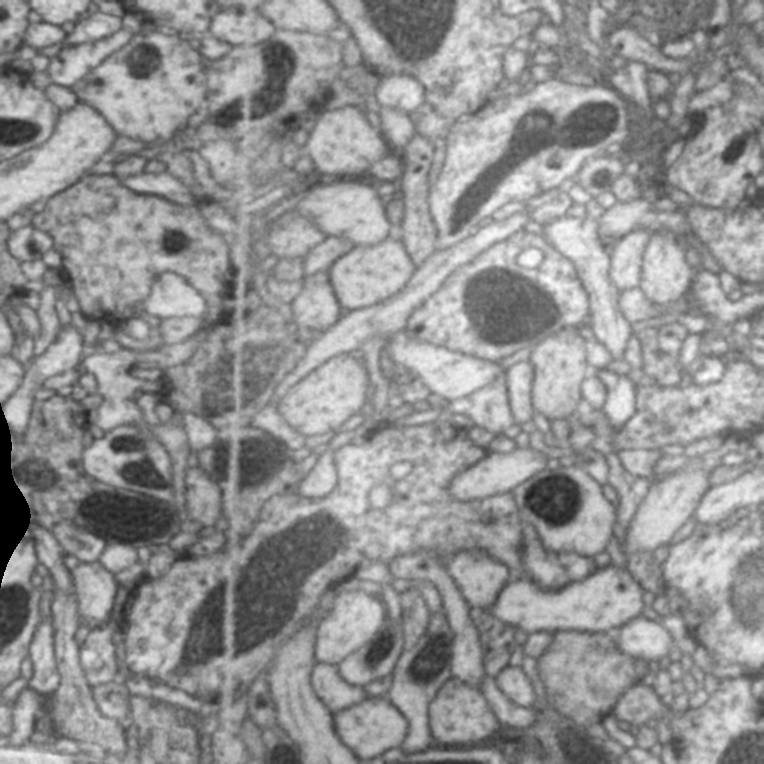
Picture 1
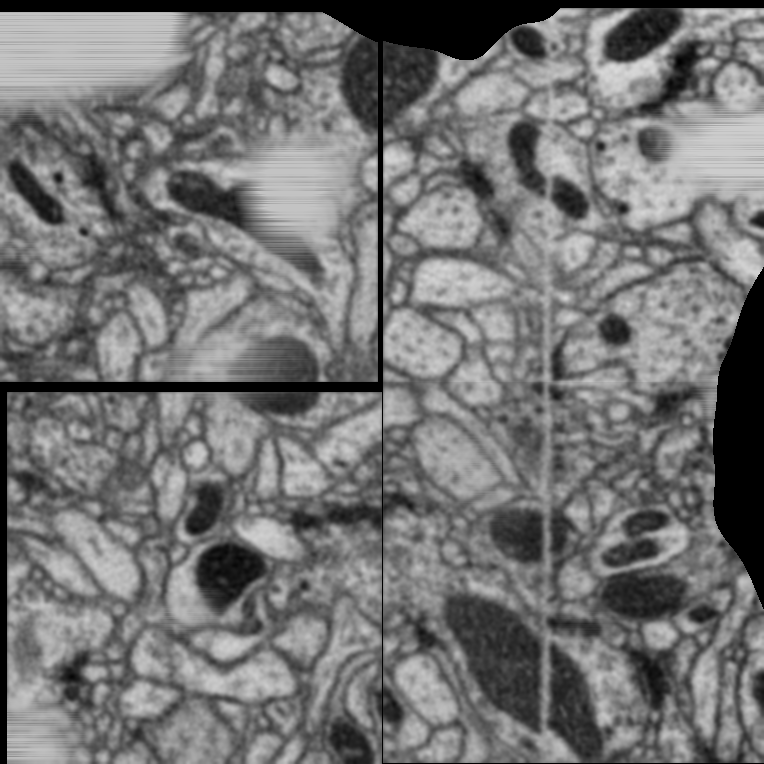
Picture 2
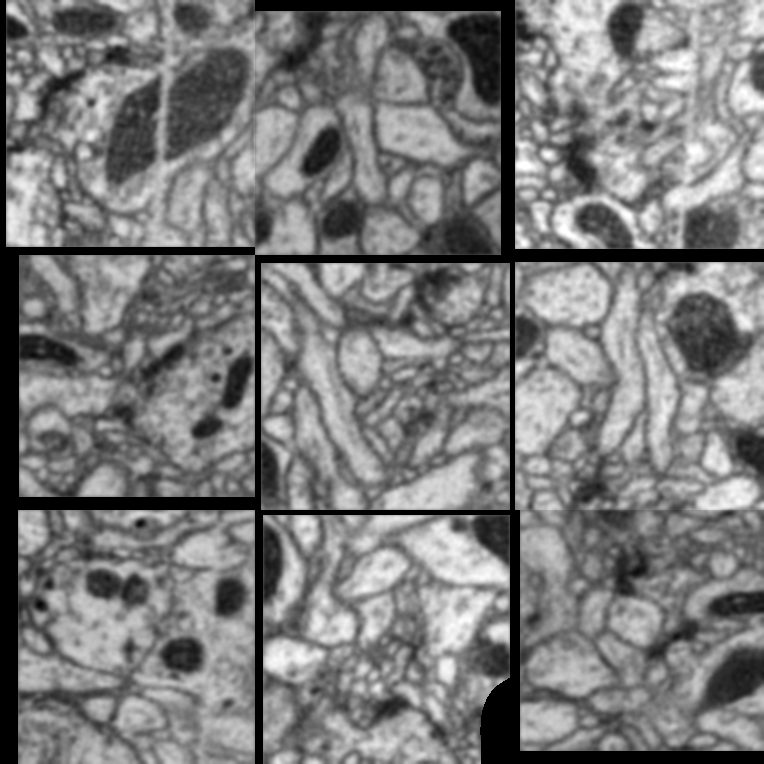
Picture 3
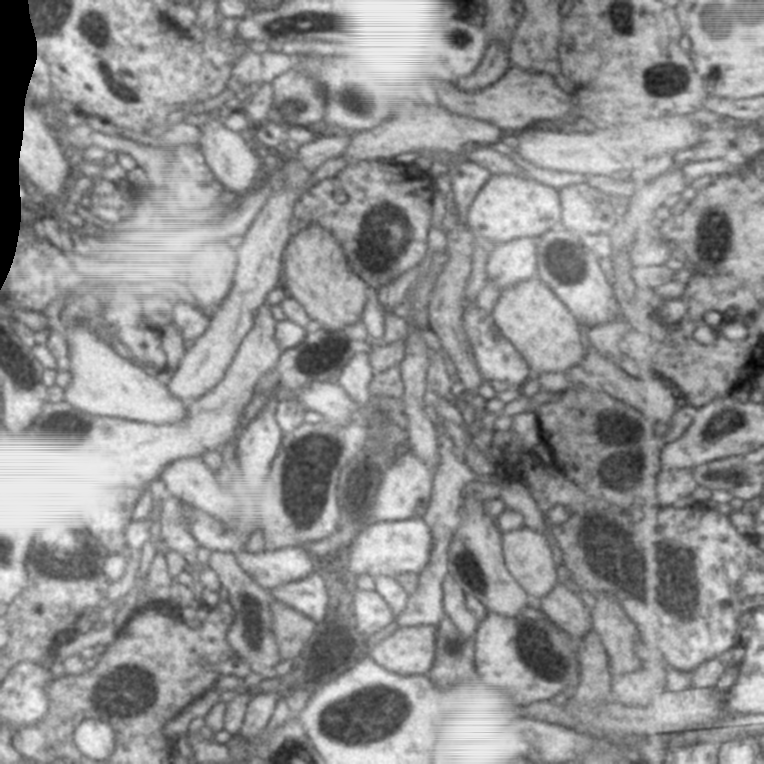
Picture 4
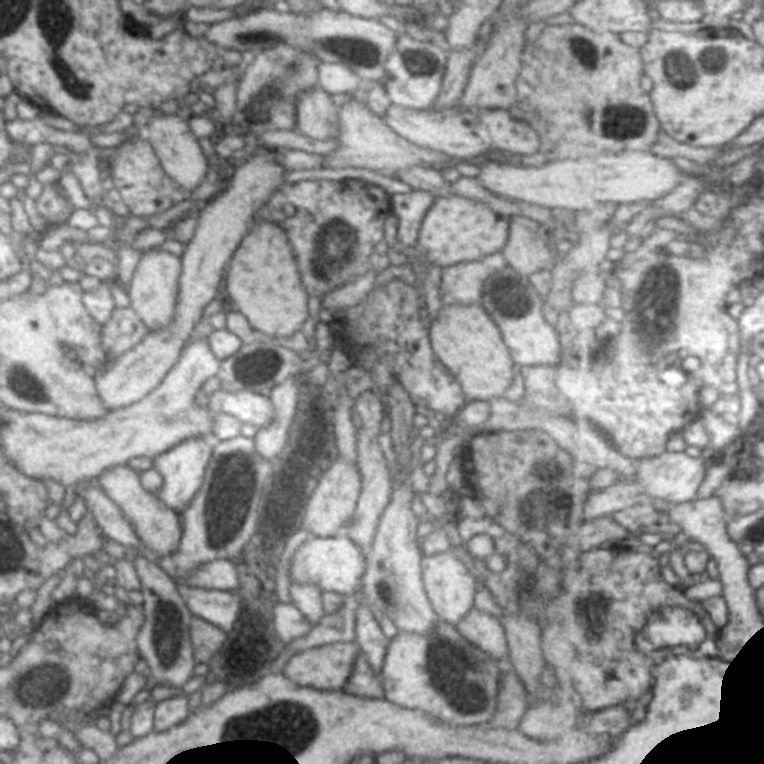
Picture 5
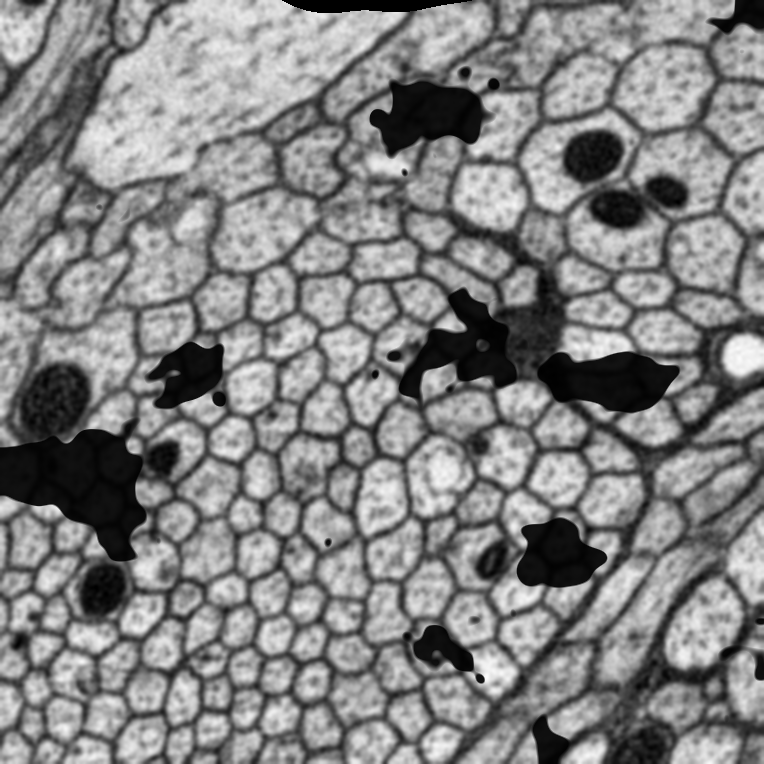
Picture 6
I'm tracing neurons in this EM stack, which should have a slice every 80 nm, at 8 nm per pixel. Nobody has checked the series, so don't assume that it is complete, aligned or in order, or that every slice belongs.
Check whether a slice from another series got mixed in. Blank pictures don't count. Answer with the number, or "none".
6

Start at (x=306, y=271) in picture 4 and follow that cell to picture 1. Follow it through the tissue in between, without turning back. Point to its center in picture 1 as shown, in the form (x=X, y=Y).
(x=560, y=361)

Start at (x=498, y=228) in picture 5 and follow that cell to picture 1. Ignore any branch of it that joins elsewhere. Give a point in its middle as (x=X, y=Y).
(x=368, y=276)

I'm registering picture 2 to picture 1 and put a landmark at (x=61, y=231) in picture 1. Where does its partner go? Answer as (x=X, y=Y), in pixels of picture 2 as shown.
(x=729, y=318)

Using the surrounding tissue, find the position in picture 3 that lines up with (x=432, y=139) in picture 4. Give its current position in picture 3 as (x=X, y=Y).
(x=659, y=713)

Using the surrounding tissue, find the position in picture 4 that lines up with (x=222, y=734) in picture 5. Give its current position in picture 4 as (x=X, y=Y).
(x=314, y=723)

